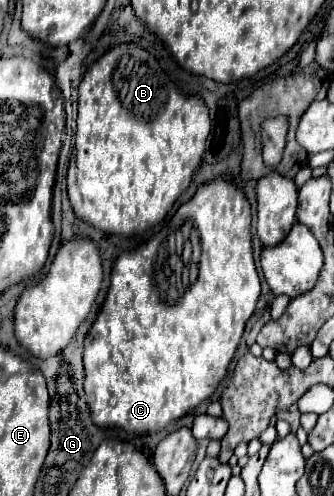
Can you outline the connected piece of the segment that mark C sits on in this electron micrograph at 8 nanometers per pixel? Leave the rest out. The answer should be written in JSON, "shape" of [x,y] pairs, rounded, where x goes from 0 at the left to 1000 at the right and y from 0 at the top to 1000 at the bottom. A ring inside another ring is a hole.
{"shape":[[[647,361],[635,369],[599,373],[587,393],[551,409],[545,417],[533,417],[533,425],[515,433],[509,450],[497,454],[497,466],[479,466],[461,482],[449,482],[437,494],[425,494],[419,502],[401,506],[371,506],[335,542],[335,571],[329,571],[329,587],[317,595],[317,607],[305,615],[305,627],[293,631],[281,655],[275,655],[275,671],[263,671],[263,683],[251,692],[251,788],[263,800],[263,821],[269,821],[269,837],[281,845],[281,853],[293,853],[293,861],[335,861],[335,865],[371,865],[383,873],[401,877],[425,877],[425,873],[467,873],[497,865],[515,849],[563,837],[581,821],[593,821],[599,813],[611,813],[617,804],[629,804],[641,796],[641,788],[653,784],[653,776],[677,764],[683,756],[683,736],[713,704],[719,679],[731,671],[737,647],[749,643],[766,607],[784,591],[778,583],[778,558],[766,550],[760,538],[760,522],[754,522],[754,490],[749,490],[749,413],[725,389],[725,381],[713,381],[707,373],[695,373],[677,361]],[[575,514],[575,550],[581,550],[581,567],[575,575],[557,575],[557,522],[569,522]]]}

